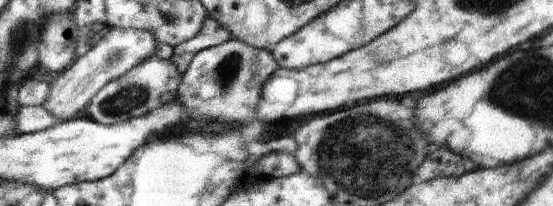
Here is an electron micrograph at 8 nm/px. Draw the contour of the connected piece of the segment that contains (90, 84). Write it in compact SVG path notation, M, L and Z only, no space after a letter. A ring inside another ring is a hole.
M112 27L96 46L81 57L76 57L75 61L50 84L49 95L45 103L41 104L42 108L61 121L83 114L90 99L94 98L107 82L120 78L143 60L148 60L154 55L157 44L151 32Z

